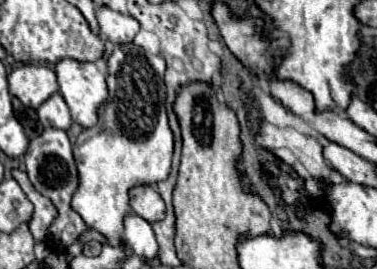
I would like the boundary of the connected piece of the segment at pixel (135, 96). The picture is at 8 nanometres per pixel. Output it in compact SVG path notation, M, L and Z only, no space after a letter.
M119 44L107 60L109 96L99 108L103 120L101 132L85 128L75 142L75 160L79 170L79 188L71 206L97 232L107 236L107 244L121 246L123 218L131 210L127 190L137 184L165 180L171 170L173 132L167 120L165 60L143 52L135 44Z

